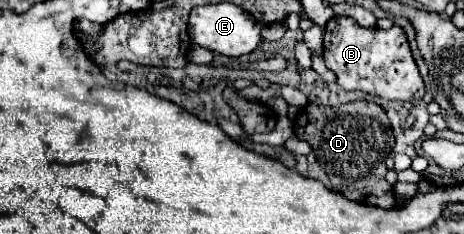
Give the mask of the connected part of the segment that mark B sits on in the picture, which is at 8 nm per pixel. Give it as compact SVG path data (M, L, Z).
M332 17L324 31L324 61L326 67L336 75L336 83L340 87L394 101L424 97L424 81L402 27L394 25L388 31L380 27L366 29L350 17Z

